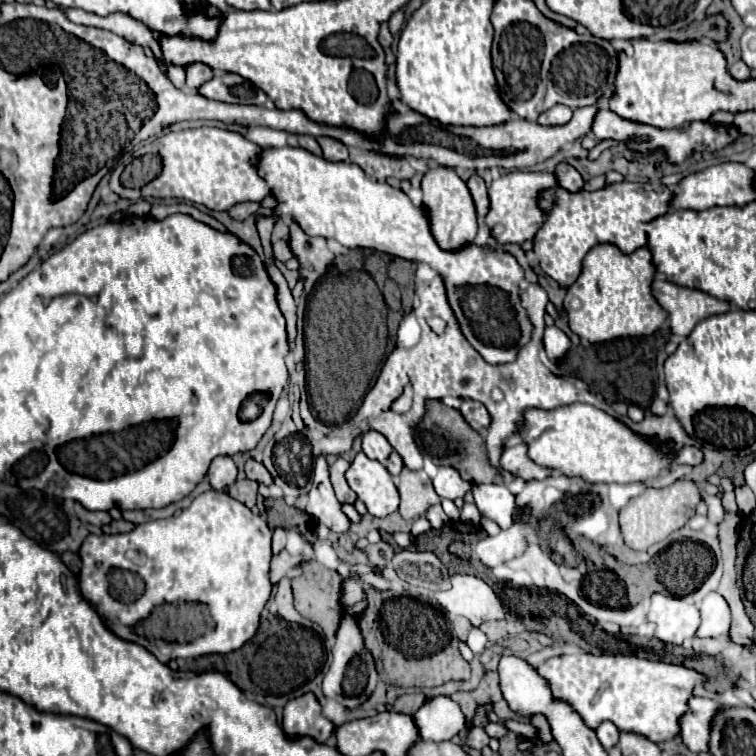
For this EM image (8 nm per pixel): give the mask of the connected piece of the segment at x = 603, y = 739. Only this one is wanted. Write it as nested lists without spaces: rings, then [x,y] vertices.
[[[604,721],[604,723],[596,729],[596,737],[598,737],[600,745],[602,745],[606,751],[610,751],[610,749],[618,743],[618,735],[620,735],[618,727],[616,727],[614,723],[608,723],[608,721]]]

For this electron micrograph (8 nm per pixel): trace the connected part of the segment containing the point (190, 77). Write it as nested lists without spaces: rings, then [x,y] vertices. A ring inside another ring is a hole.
[[[194,63],[186,69],[186,85],[188,89],[198,89],[200,85],[204,85],[208,79],[214,77],[214,71],[208,65],[202,63]]]

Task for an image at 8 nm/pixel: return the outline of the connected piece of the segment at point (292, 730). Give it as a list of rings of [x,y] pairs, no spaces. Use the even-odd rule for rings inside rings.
[[[306,693],[286,703],[284,707],[284,721],[282,729],[286,735],[308,735],[318,743],[326,743],[332,735],[336,725],[322,715],[322,707],[314,693]]]

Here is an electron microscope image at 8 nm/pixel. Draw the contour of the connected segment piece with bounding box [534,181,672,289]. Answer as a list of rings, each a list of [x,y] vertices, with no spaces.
[[[612,183],[596,191],[576,193],[556,185],[538,195],[538,207],[548,215],[534,235],[534,253],[542,271],[560,287],[570,287],[582,271],[584,255],[600,243],[616,245],[622,253],[634,253],[648,243],[644,225],[670,211],[672,191],[662,183]]]

